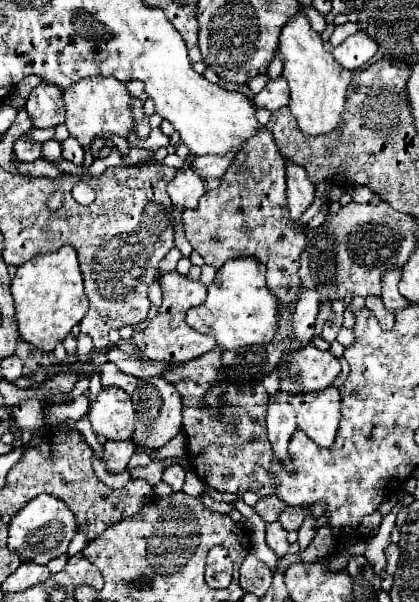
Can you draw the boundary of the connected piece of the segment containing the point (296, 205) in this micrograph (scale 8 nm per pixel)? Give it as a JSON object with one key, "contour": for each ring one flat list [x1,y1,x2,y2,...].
{"contour":[[287,163,287,203,289,203,289,219,297,221,303,211,313,201,315,187,307,179,303,167]]}

